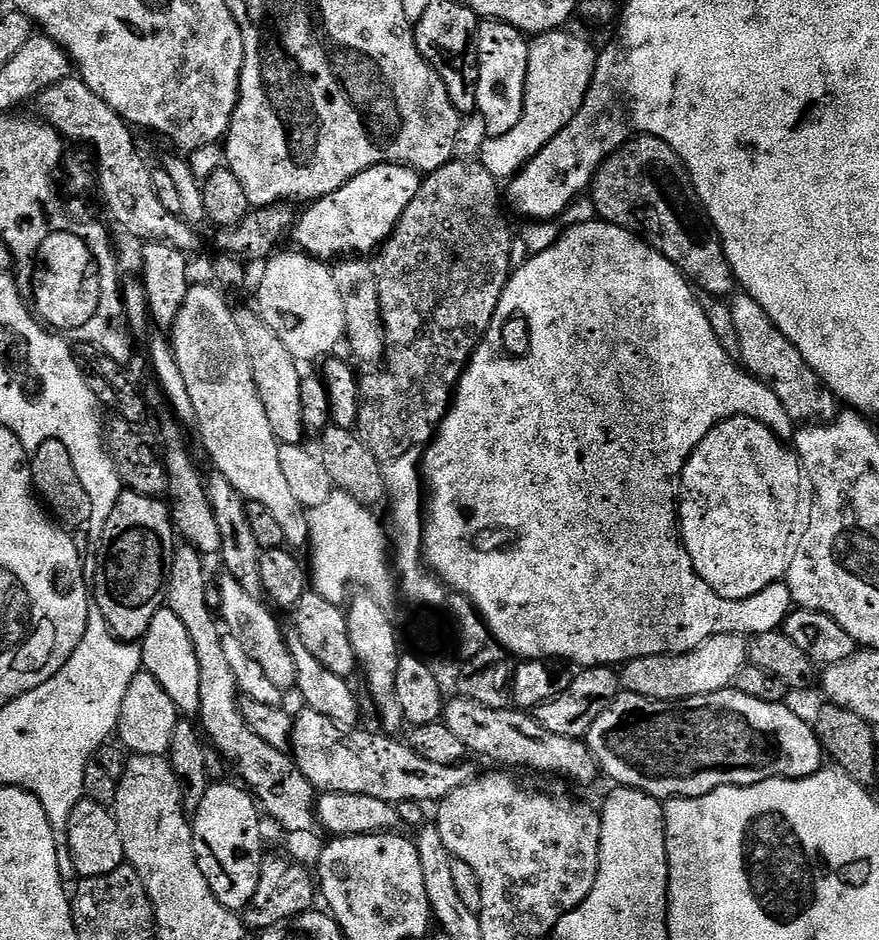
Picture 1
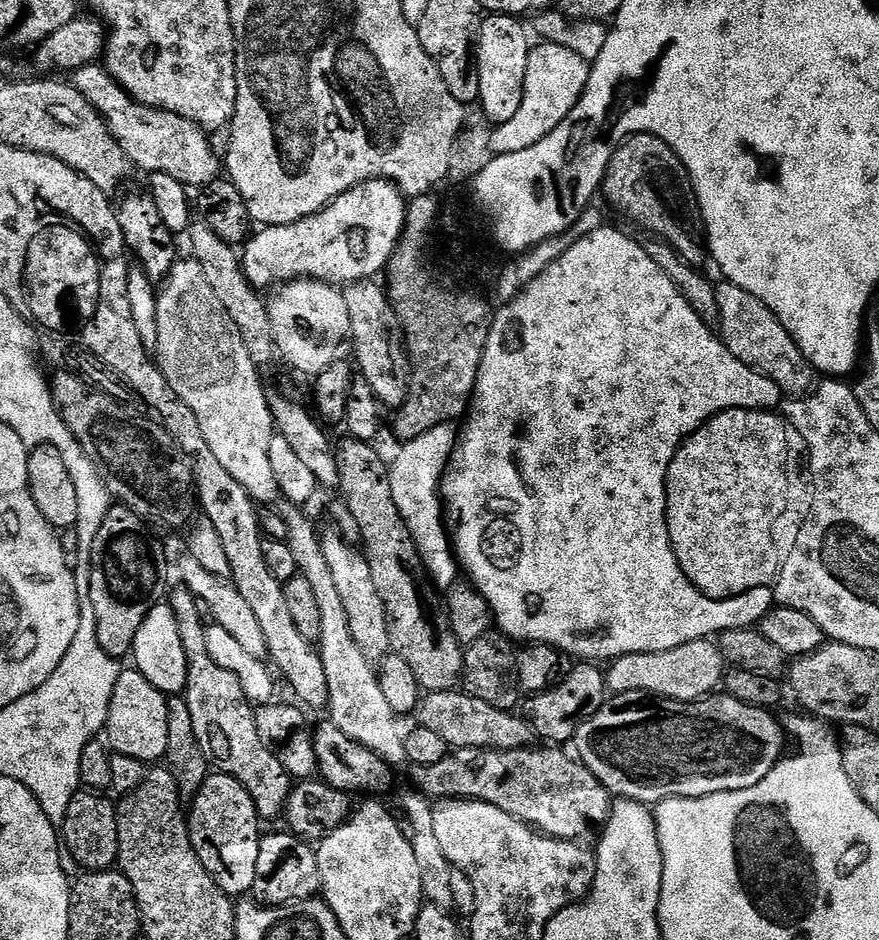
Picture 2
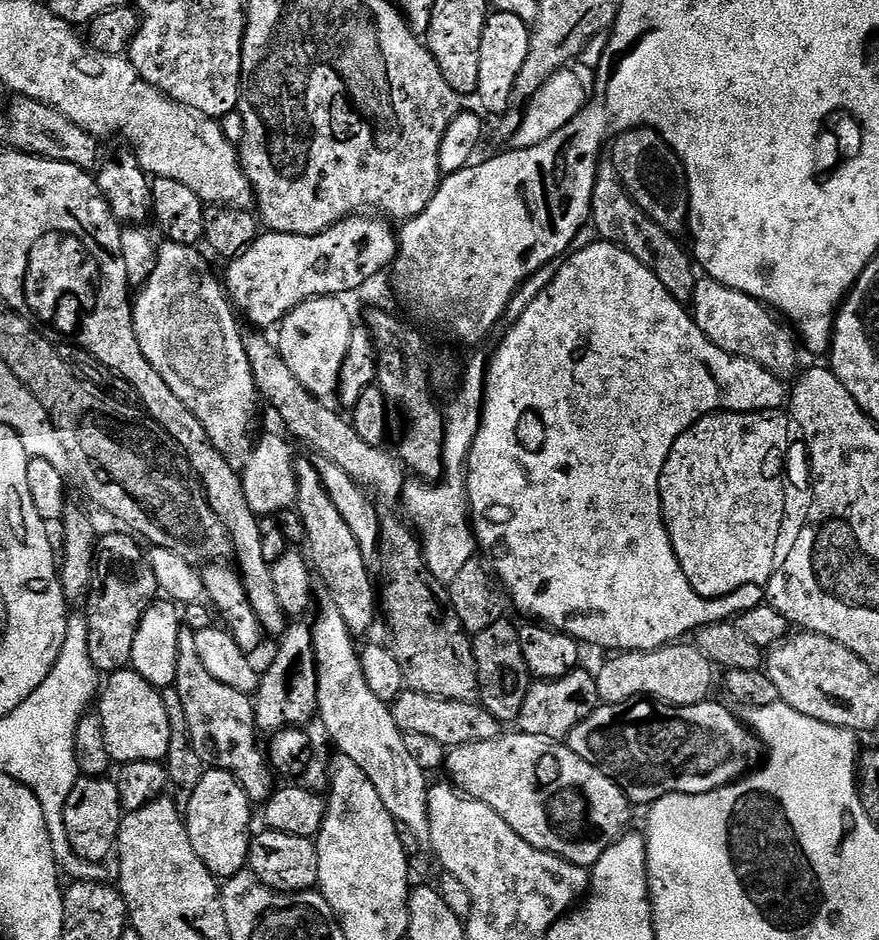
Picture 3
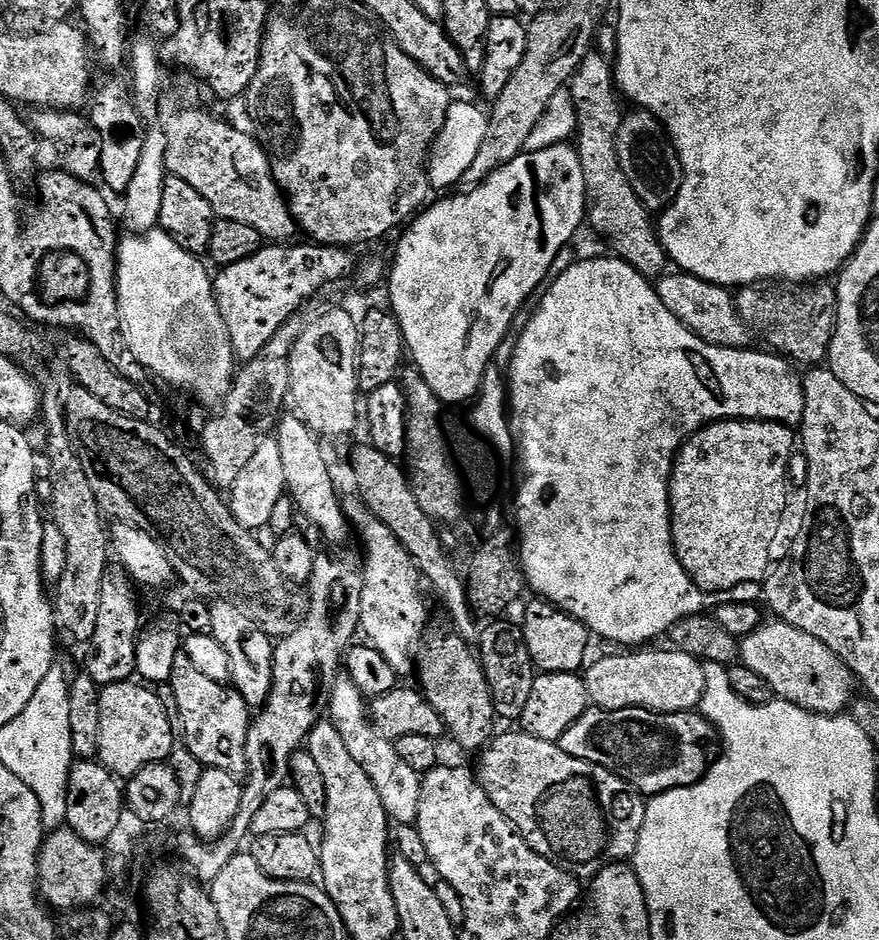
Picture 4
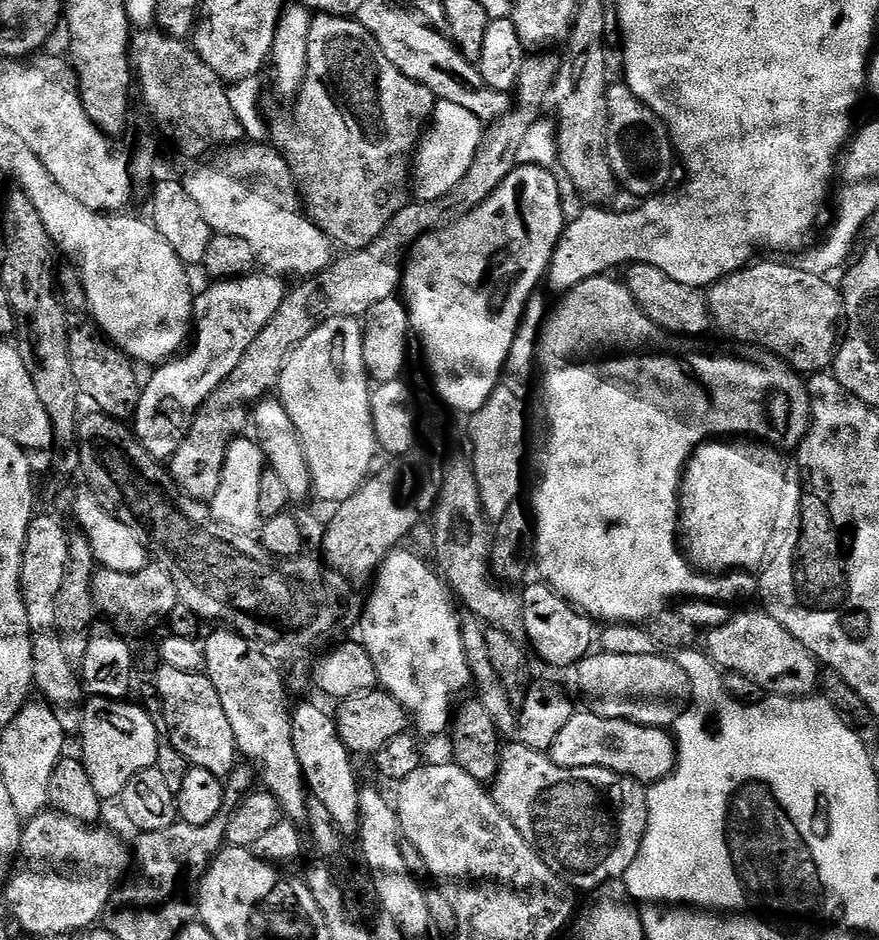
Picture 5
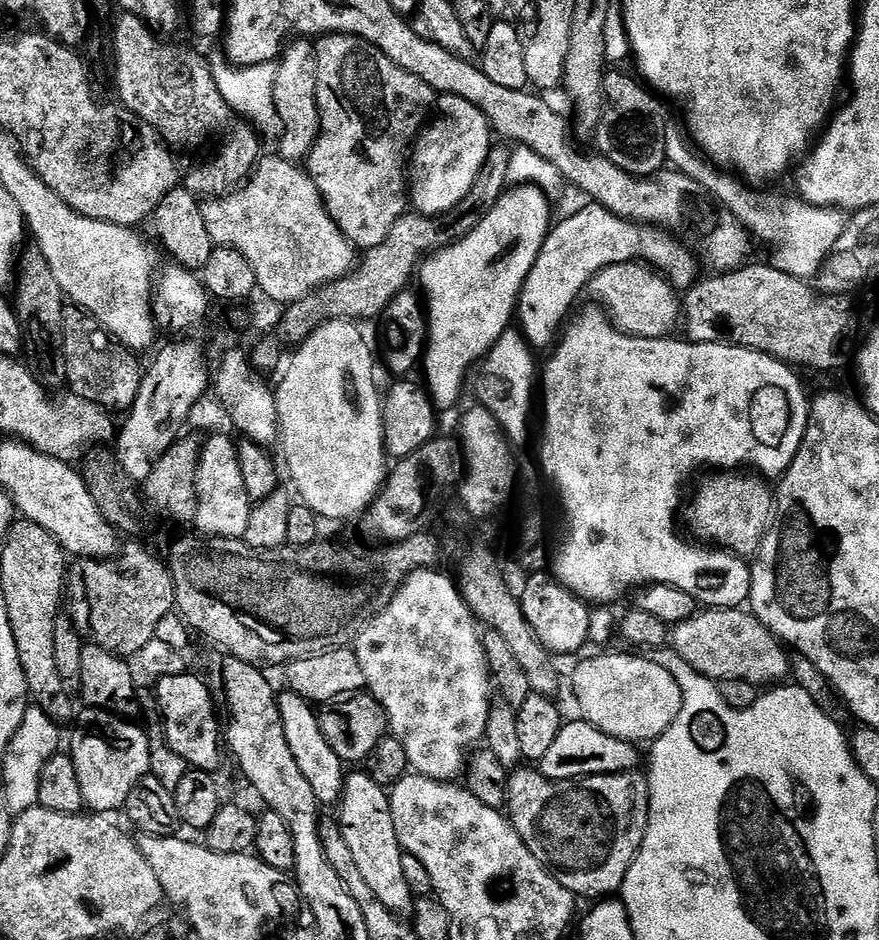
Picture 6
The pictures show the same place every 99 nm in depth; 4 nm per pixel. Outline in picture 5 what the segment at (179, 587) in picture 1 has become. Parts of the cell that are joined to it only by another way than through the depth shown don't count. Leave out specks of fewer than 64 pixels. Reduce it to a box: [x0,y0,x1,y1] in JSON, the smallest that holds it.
[156,667,238,778]

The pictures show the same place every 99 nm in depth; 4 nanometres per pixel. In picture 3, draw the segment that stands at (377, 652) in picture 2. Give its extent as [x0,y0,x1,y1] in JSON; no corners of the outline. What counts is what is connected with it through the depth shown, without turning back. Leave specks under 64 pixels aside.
[296,459,378,638]

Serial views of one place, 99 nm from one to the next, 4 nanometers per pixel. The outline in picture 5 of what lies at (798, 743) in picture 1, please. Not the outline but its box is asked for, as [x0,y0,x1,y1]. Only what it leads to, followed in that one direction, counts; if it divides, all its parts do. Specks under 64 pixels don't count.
[551,711,676,786]

